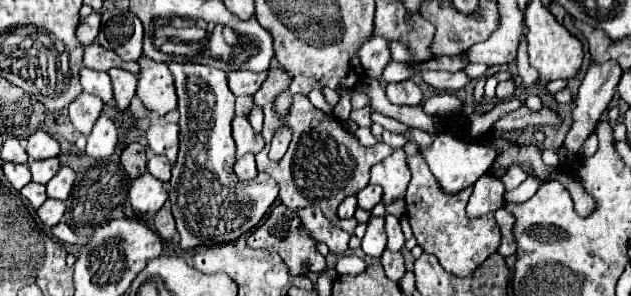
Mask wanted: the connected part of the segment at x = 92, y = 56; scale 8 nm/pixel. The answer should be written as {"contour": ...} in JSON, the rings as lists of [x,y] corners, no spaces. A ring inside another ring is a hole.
{"contour":[[[92,43],[86,47],[86,53],[84,53],[84,65],[90,67],[90,69],[96,69],[96,71],[108,71],[112,67],[120,67],[120,69],[126,69],[134,75],[138,75],[138,63],[136,61],[122,61],[116,53],[100,47],[98,43]]]}

